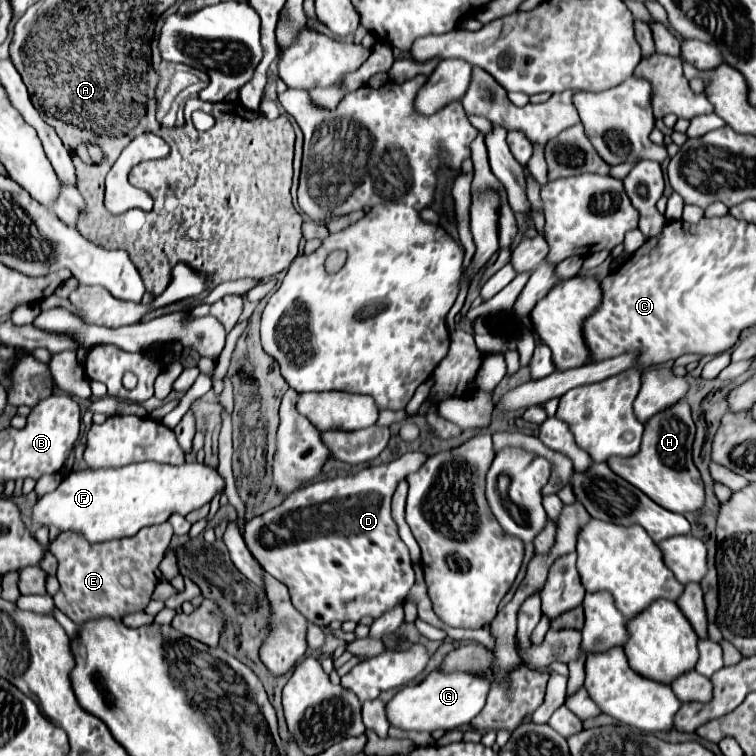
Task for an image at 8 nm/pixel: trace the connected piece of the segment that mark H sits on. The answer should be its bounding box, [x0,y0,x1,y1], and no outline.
[608,402,704,514]

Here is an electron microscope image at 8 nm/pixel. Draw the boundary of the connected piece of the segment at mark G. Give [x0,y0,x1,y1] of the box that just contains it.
[386,672,490,732]

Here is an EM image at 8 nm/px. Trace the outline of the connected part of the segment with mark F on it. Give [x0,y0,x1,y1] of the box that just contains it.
[32,462,224,542]

